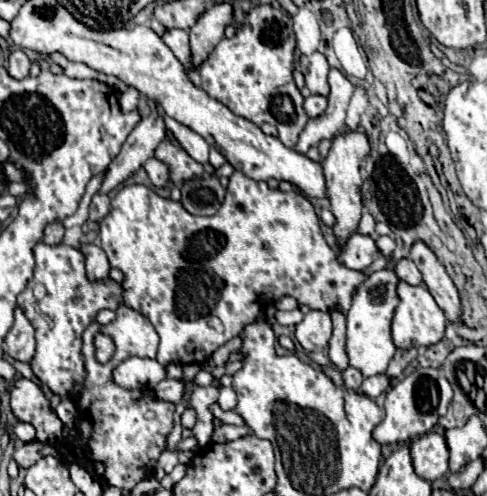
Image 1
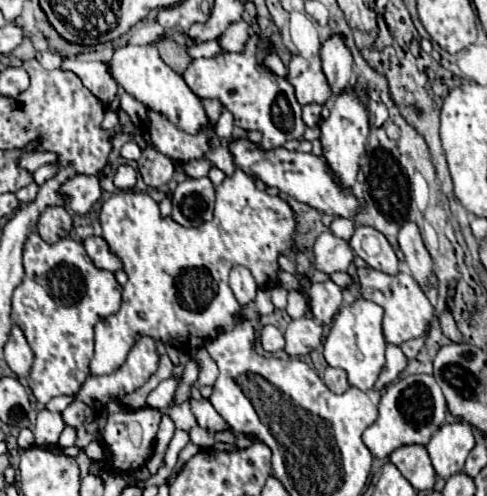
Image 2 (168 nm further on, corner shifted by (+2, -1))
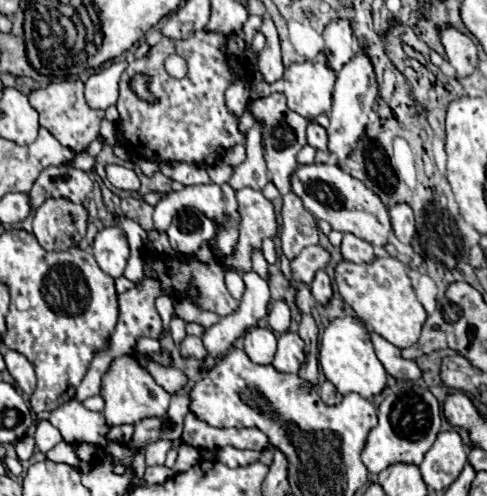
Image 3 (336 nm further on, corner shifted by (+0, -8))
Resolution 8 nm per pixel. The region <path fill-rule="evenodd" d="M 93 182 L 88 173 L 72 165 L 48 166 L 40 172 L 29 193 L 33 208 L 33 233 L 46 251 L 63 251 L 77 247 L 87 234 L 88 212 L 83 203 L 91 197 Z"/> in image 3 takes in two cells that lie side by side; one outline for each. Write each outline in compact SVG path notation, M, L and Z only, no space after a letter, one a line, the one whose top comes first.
M72 165L48 166L40 172L29 193L32 208L39 208L48 198L65 198L83 204L91 197L93 182L88 173Z
M48 198L33 209L33 233L46 251L77 247L87 234L88 212L83 204L65 198Z

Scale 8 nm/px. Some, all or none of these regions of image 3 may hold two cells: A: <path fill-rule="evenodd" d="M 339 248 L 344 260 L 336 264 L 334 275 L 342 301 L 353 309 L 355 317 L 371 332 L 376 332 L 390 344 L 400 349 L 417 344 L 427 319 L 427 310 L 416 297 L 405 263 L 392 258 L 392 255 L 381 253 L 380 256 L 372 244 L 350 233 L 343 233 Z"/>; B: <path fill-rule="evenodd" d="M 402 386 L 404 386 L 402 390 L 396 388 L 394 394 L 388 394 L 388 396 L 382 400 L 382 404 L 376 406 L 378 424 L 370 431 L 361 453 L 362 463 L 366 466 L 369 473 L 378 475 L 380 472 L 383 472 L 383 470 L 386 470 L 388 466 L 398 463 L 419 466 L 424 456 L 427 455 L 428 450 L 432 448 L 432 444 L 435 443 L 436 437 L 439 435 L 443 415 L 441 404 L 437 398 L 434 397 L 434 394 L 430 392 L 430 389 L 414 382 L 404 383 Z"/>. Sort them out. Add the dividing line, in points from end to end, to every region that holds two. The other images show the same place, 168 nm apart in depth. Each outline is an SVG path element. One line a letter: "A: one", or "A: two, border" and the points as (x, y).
A: two, border (377, 253), (370, 262), (358, 263), (347, 259), (344, 260)
B: one

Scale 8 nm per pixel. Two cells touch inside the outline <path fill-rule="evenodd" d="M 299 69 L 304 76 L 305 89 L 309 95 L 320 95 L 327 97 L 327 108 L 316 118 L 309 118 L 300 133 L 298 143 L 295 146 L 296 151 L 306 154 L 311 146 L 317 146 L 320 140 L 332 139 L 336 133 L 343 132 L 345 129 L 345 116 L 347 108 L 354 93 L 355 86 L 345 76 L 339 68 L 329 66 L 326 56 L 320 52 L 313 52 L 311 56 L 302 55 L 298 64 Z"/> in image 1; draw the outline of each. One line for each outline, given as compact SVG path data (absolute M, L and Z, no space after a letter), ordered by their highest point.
M318 51L311 56L302 55L298 67L304 76L306 92L327 97L330 90L327 80L330 66L326 56Z
M330 67L327 80L330 88L327 108L320 116L308 119L295 146L296 151L304 155L311 146L318 147L320 140L332 139L345 129L345 116L355 86L339 68Z

